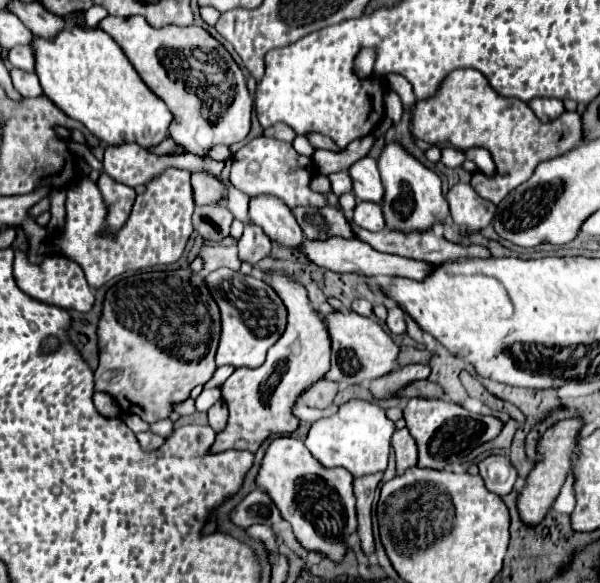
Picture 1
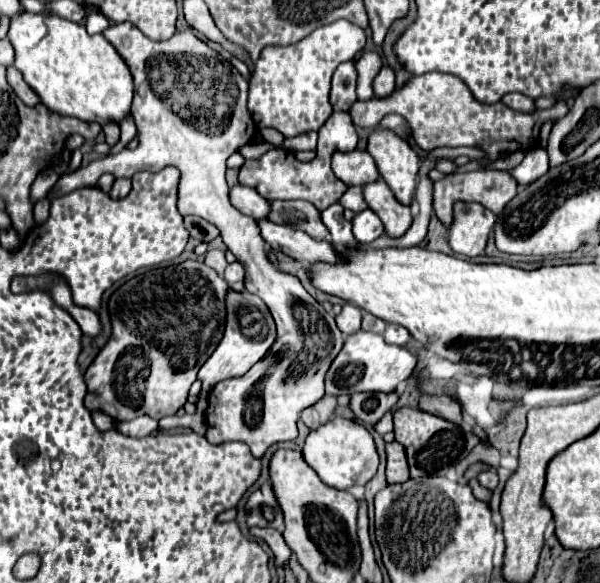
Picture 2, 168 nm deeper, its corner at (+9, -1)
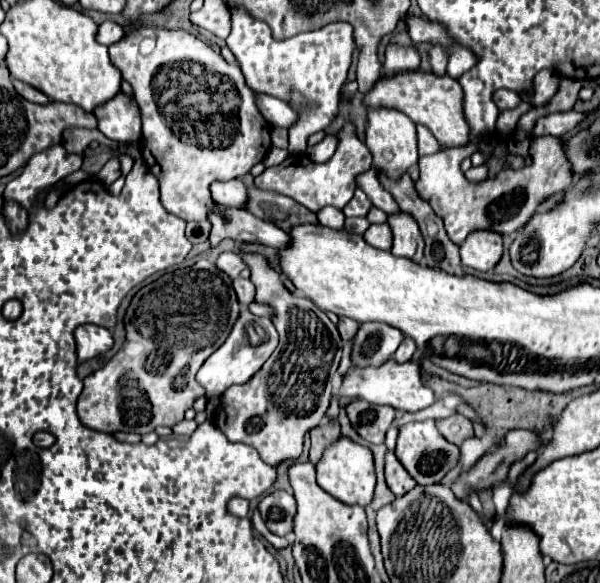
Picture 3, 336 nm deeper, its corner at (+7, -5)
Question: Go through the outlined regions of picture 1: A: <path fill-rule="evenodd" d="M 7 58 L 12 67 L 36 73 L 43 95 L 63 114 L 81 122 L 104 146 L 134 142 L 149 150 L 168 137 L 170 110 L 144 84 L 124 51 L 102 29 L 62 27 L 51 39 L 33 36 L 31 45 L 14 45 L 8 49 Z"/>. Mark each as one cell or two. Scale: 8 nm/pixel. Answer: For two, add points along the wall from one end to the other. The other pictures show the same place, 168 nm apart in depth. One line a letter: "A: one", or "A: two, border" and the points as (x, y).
A: two, border (31, 45), (33, 59), (35, 72)

